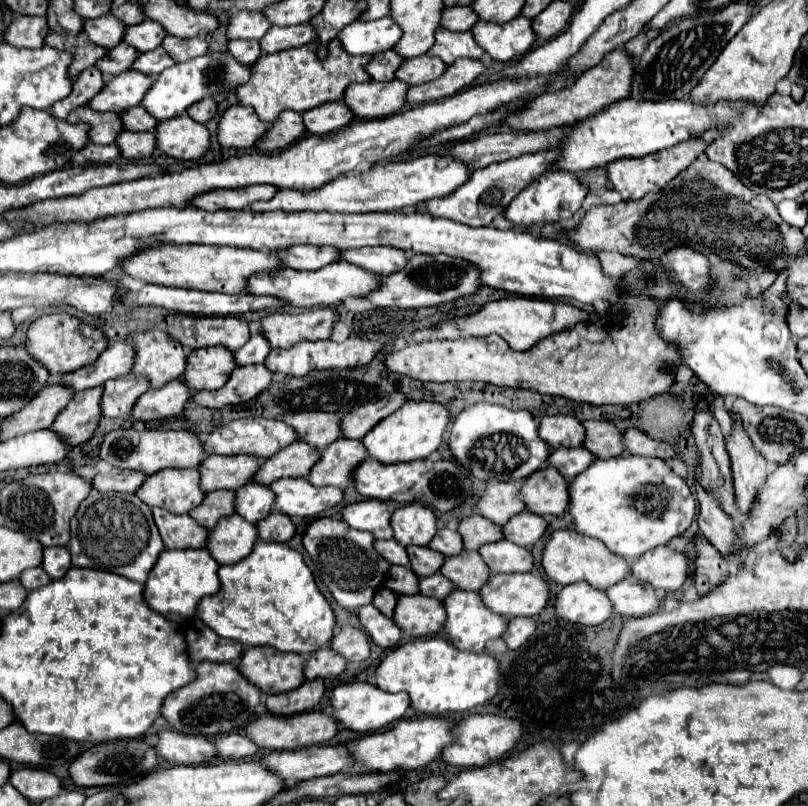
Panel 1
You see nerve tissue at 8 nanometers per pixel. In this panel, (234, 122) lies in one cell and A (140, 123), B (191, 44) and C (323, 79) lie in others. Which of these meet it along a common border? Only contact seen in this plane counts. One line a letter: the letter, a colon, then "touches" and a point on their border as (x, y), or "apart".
A: apart
B: apart
C: touches (255, 111)

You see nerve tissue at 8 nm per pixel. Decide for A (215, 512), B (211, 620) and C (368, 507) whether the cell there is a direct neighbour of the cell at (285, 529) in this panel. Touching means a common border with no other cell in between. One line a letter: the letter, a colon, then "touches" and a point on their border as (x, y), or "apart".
A: apart
B: touches (272, 542)
C: apart

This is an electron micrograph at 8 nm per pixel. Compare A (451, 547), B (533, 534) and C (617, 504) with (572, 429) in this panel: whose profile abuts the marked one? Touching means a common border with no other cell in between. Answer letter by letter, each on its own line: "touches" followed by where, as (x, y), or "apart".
A: apart
B: apart
C: apart

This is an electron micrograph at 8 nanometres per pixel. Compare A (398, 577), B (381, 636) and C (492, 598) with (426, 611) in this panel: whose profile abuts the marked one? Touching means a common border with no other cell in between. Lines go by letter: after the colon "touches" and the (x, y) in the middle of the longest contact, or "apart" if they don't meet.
A: touches (408, 594)
B: touches (397, 627)
C: apart

